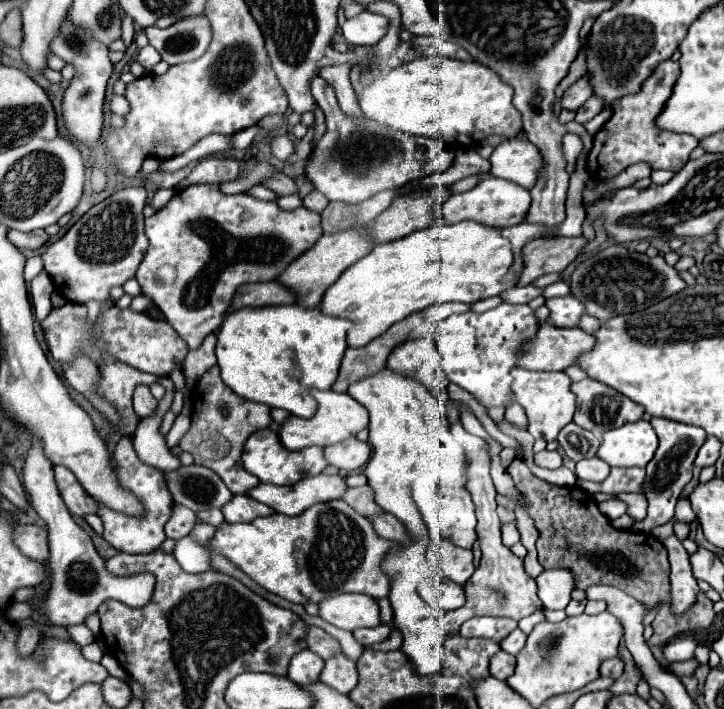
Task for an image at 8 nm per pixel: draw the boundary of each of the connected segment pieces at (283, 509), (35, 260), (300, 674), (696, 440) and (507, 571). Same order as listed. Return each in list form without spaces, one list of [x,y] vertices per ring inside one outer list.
[[[317,474],[303,478],[291,486],[273,486],[273,484],[259,484],[249,492],[255,500],[271,506],[275,512],[285,516],[299,516],[309,506],[317,502],[329,502],[343,498],[345,494],[345,480],[343,476],[327,476]]]
[[[33,256],[27,260],[25,264],[25,280],[31,282],[39,272],[43,270],[43,264],[41,264],[41,256]]]
[[[305,650],[305,652],[297,652],[293,656],[293,660],[289,662],[289,672],[287,676],[295,682],[295,684],[313,684],[319,680],[319,674],[321,674],[321,668],[323,668],[323,660],[311,652],[311,650]]]
[[[651,418],[651,426],[655,428],[659,436],[659,448],[655,452],[655,458],[647,464],[647,480],[645,480],[645,498],[649,502],[649,514],[645,520],[633,524],[633,532],[649,532],[653,526],[667,524],[675,518],[675,504],[677,496],[683,492],[685,484],[693,476],[693,460],[697,456],[697,450],[705,442],[707,432],[699,426],[681,424],[667,418]]]
[[[459,422],[451,424],[451,434],[453,438],[463,446],[467,460],[469,460],[469,468],[467,468],[467,490],[471,492],[473,504],[477,508],[477,540],[481,546],[481,562],[477,566],[477,570],[473,572],[473,576],[467,580],[465,588],[465,604],[453,612],[447,612],[443,616],[443,630],[445,634],[457,634],[461,624],[469,618],[475,616],[507,616],[513,620],[521,620],[537,610],[543,610],[543,604],[537,596],[537,582],[525,572],[523,568],[523,558],[515,556],[503,542],[501,542],[501,522],[499,516],[495,512],[497,502],[495,502],[495,486],[493,480],[489,476],[489,468],[491,468],[491,456],[489,456],[489,446],[483,438],[471,436]]]

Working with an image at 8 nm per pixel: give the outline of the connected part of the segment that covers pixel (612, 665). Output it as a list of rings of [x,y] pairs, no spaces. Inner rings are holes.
[[[609,658],[601,664],[601,676],[619,678],[623,674],[623,660],[621,658]]]

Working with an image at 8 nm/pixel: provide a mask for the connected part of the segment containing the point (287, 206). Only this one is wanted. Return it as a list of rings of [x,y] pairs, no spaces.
[[[291,194],[291,196],[279,196],[277,204],[283,210],[295,210],[295,208],[301,208],[303,206],[303,200],[299,198],[299,194]]]

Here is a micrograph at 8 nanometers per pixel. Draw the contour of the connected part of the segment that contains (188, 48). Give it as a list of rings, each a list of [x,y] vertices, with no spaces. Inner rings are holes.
[[[205,16],[187,18],[163,30],[151,26],[145,34],[167,64],[197,60],[211,42],[211,26]]]

